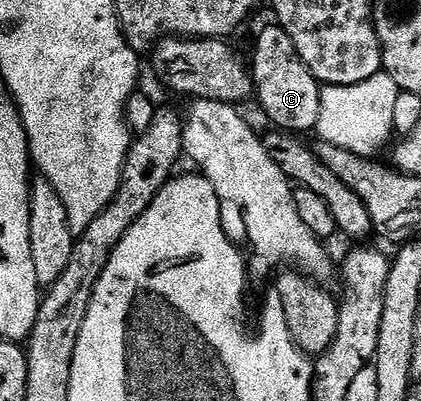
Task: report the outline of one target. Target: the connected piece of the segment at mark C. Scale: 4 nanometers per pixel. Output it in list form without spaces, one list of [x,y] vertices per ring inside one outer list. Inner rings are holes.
[[[270,23],[265,30],[257,37],[257,42],[253,45],[253,61],[251,60],[251,72],[253,74],[253,91],[255,101],[261,104],[263,112],[269,116],[270,126],[278,130],[295,133],[298,135],[312,134],[319,123],[319,107],[321,106],[321,90],[323,85],[317,81],[315,75],[308,69],[303,59],[299,57],[299,51],[295,49],[295,43],[283,31],[280,25]]]

